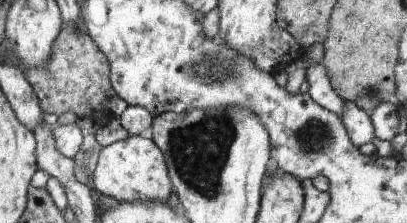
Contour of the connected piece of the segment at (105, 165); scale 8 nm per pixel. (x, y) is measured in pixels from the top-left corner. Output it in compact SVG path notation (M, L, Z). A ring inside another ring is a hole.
M129 135L124 140L103 147L100 151L94 186L101 194L124 201L165 201L176 193L169 175L164 152L152 140L140 135Z

